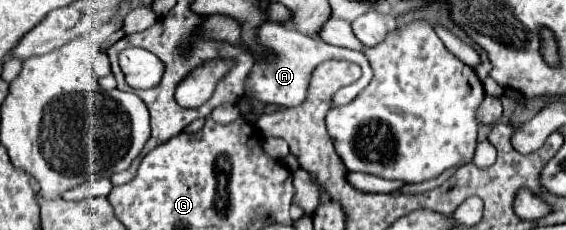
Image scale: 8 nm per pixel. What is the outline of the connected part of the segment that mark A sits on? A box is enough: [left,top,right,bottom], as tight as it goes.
[246,21,372,107]

